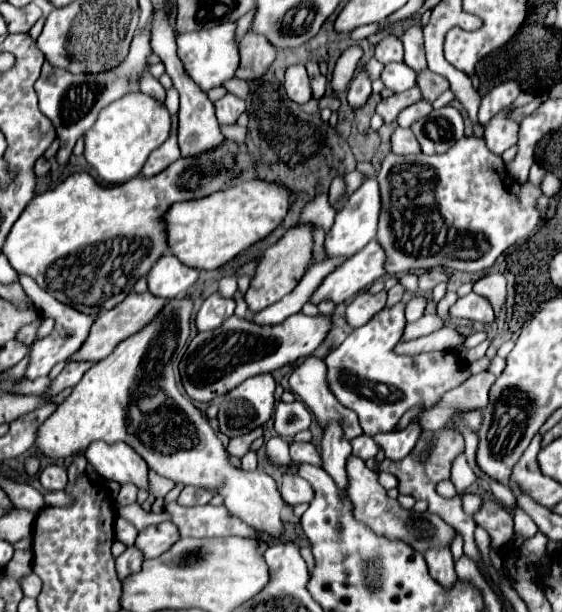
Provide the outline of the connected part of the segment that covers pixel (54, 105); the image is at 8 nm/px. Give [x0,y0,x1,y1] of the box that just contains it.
[35,25,151,165]

